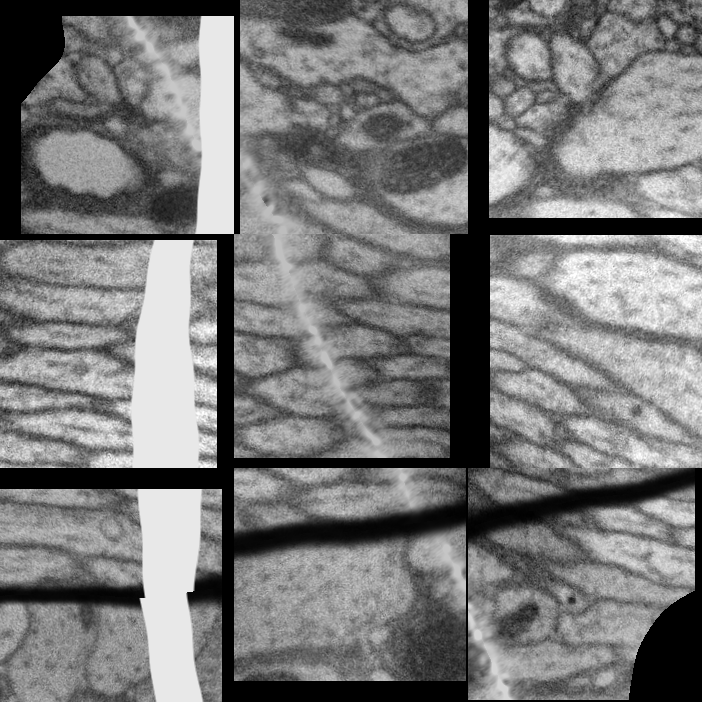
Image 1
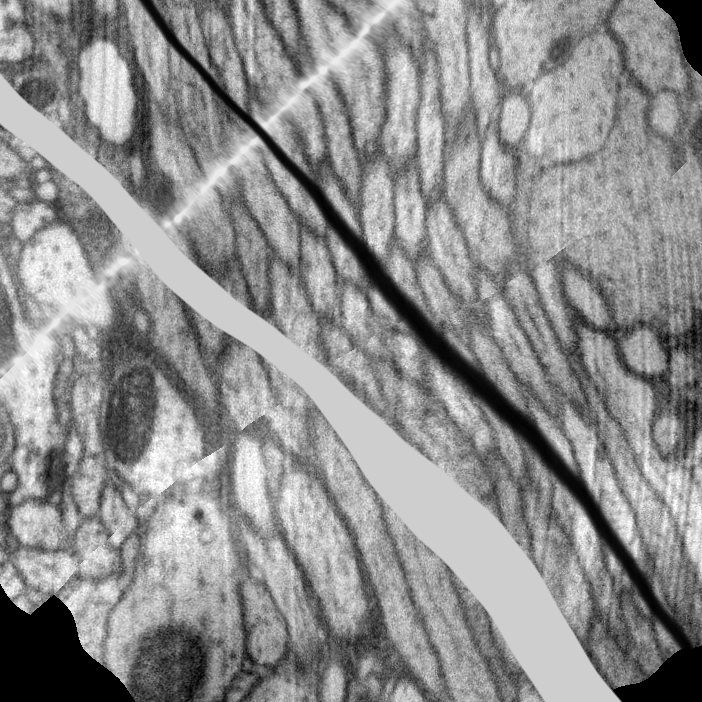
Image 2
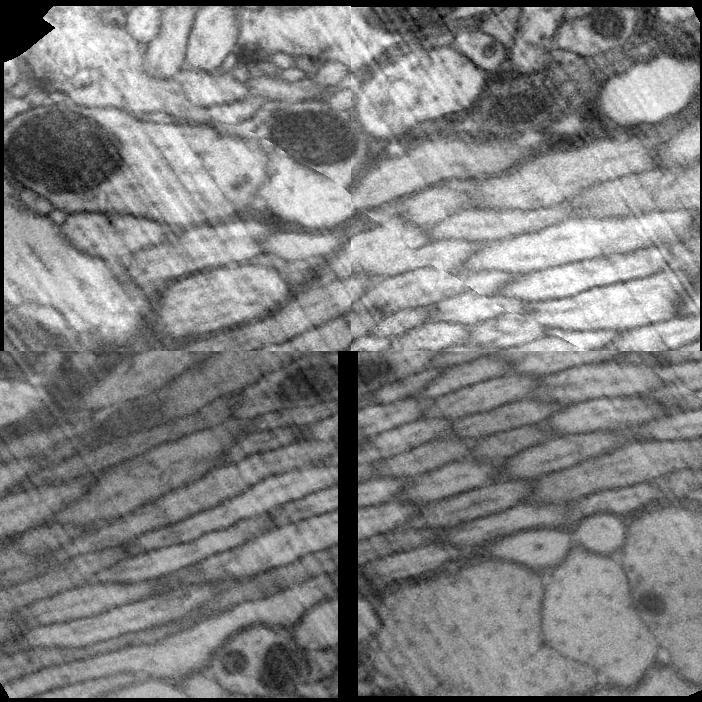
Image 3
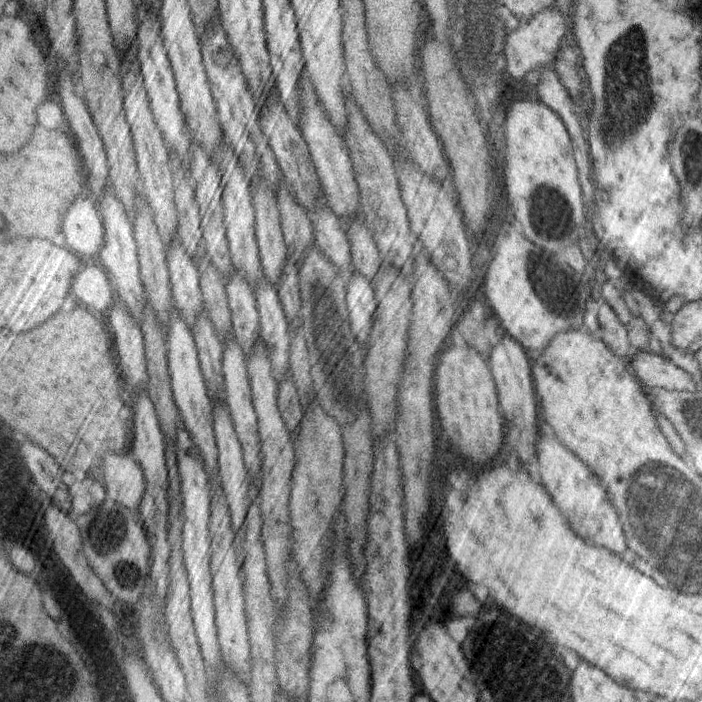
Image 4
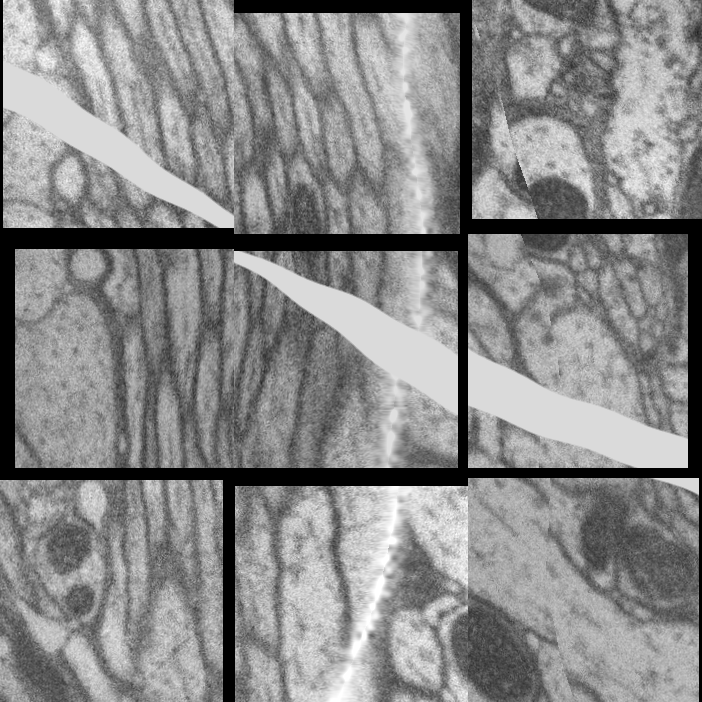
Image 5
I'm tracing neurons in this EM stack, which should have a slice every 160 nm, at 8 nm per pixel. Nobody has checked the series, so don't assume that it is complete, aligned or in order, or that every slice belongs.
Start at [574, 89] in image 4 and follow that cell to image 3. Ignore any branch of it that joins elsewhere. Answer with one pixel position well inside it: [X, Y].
[502, 25]

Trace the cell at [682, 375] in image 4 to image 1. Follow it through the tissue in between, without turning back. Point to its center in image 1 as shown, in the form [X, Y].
[458, 121]

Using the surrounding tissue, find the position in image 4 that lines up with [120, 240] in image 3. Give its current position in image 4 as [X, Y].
[573, 518]

